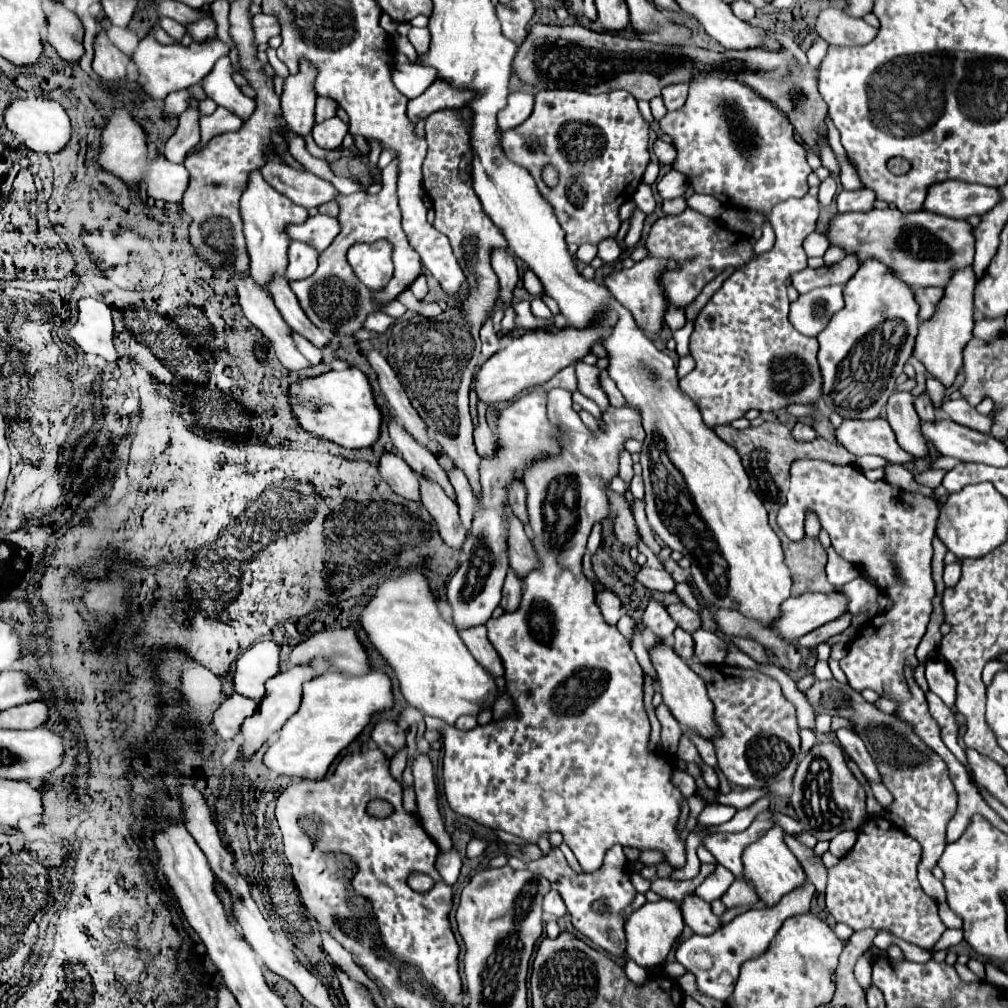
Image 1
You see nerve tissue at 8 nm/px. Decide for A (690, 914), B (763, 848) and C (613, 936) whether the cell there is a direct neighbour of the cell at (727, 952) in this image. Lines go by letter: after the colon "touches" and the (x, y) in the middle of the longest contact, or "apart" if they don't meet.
A: touches (708, 934)
B: touches (788, 893)
C: apart

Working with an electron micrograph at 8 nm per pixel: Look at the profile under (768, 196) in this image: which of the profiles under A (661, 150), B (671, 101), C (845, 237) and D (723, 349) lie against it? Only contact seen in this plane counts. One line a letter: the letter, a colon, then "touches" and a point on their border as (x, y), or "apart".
A: touches (676, 152)
B: touches (684, 102)
C: apart
D: touches (784, 200)

